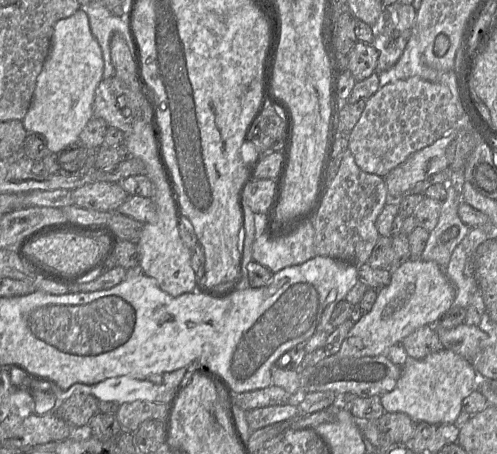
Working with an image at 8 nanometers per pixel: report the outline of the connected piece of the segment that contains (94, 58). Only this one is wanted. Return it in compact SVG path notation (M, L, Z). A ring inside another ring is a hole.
M80 8L54 25L49 54L37 77L32 102L21 121L28 133L43 135L51 153L77 142L92 117L95 91L103 79L102 51L92 35L87 14Z

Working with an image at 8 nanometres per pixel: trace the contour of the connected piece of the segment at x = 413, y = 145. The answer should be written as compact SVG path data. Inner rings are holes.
M411 77L387 84L367 101L363 113L348 135L348 151L364 172L385 177L411 154L447 134L461 122L463 111L443 84Z

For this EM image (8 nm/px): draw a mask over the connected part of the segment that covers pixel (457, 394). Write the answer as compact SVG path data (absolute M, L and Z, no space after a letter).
M443 348L422 359L408 358L402 366L395 388L380 396L385 412L402 412L416 423L454 424L462 410L462 401L475 389L481 379L472 364L459 354Z

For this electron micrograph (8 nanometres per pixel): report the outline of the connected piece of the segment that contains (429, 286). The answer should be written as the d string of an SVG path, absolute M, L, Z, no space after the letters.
M410 259L393 269L390 284L378 290L373 308L356 322L344 339L340 357L386 355L387 350L422 326L434 326L453 305L455 289L434 261Z

